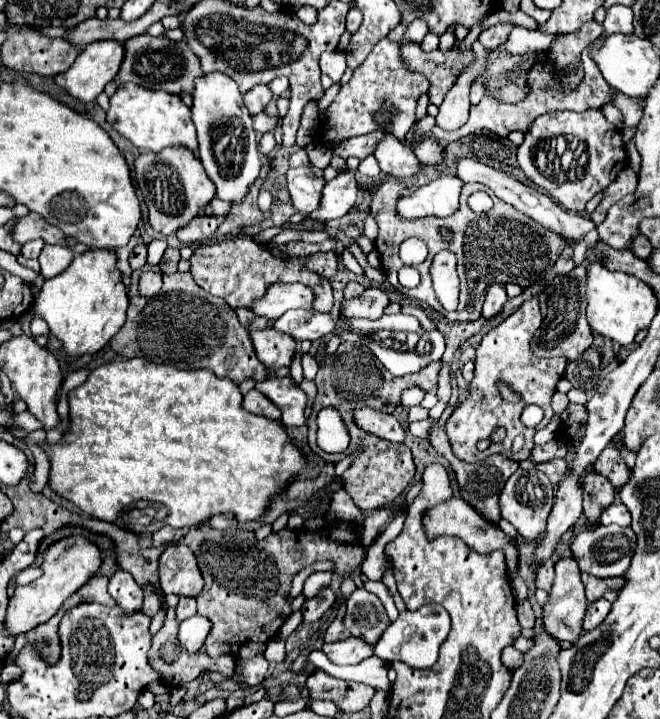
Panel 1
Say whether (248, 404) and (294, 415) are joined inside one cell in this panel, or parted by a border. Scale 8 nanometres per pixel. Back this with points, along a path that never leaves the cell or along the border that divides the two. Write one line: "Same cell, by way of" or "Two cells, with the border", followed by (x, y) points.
Two cells, with the border (255, 387), (256, 390), (259, 390), (260, 392), (262, 392), (262, 394), (265, 394), (280, 409), (280, 421)

